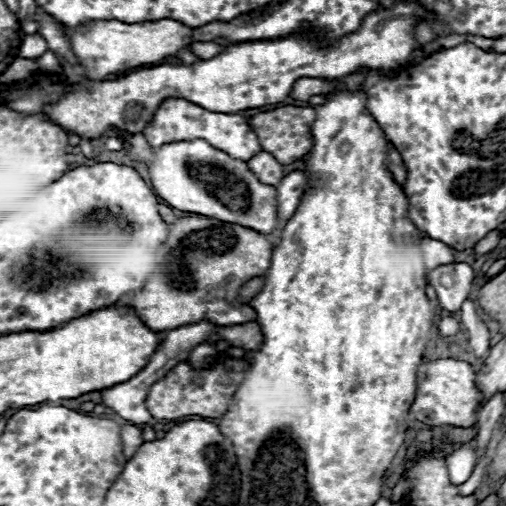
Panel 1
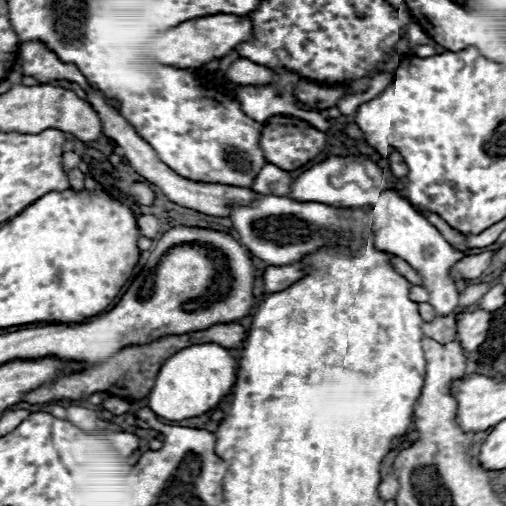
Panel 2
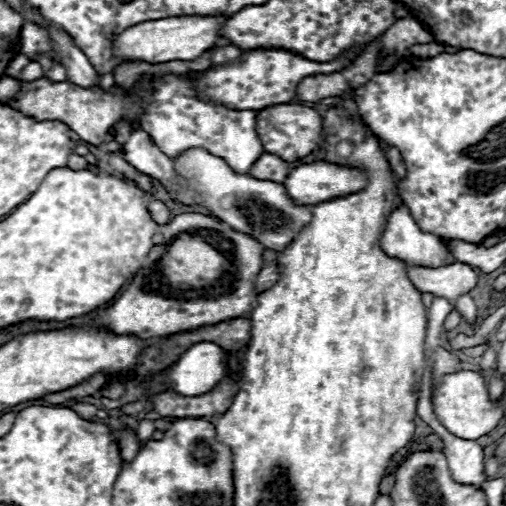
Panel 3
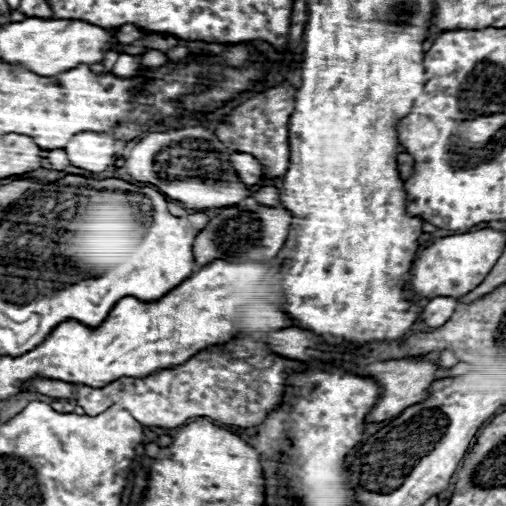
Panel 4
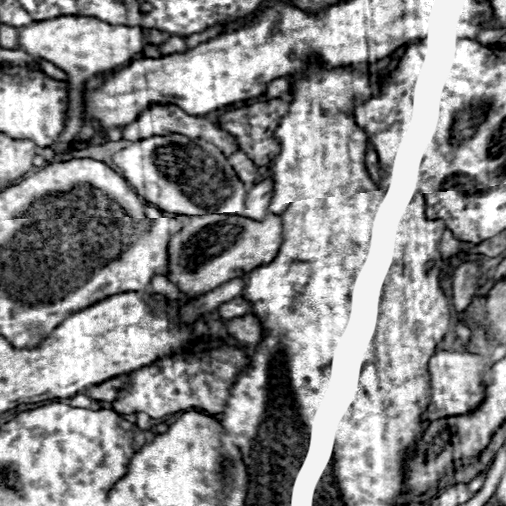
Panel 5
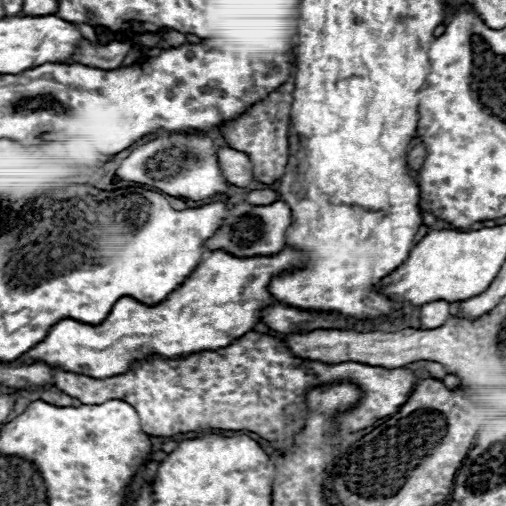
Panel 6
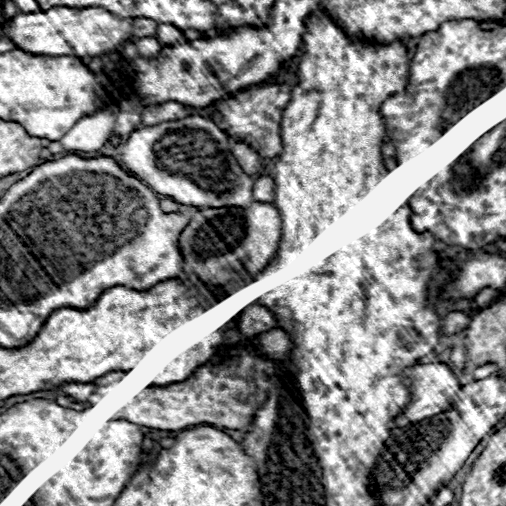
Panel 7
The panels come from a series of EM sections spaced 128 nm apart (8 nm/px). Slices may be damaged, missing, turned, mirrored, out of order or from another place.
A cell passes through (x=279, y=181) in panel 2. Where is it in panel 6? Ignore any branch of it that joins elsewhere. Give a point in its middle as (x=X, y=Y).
(x=236, y=169)

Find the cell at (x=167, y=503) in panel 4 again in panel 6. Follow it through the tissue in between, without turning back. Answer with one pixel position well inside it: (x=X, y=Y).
(x=211, y=497)

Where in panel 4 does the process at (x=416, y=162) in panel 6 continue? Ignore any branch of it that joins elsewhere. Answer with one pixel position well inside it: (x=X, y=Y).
(x=406, y=161)

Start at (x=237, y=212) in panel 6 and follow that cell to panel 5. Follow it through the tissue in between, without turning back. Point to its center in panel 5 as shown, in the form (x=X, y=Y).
(x=210, y=251)

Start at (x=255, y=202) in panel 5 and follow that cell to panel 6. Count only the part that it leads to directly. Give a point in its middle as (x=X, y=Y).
(x=261, y=197)

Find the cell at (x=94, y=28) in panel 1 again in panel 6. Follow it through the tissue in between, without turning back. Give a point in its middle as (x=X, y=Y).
(x=12, y=45)

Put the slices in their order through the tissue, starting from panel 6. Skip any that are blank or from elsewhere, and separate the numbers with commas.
6, 4, 7, 5, 1, 3, 2

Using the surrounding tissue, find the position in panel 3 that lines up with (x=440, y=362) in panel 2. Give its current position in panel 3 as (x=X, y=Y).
(x=439, y=369)

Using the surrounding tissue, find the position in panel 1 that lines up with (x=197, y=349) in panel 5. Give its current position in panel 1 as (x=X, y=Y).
(x=207, y=356)

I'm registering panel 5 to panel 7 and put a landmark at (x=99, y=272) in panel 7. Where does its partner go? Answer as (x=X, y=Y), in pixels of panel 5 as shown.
(x=108, y=276)

